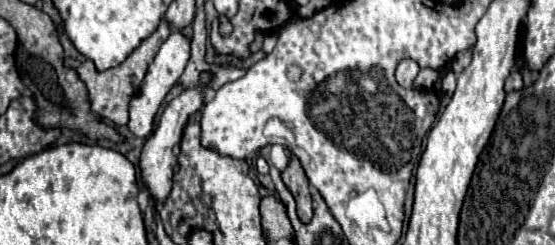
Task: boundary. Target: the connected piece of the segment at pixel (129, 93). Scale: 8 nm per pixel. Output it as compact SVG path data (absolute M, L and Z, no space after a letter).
M163 19L163 21L159 23L157 31L155 31L151 37L147 37L147 39L145 39L123 63L119 63L117 67L111 67L111 69L107 69L107 71L97 71L97 67L95 67L95 63L93 63L91 59L83 61L83 63L77 67L79 77L81 77L81 79L85 81L85 85L87 85L93 113L97 113L99 117L105 117L105 119L109 119L109 121L113 121L113 123L117 123L117 125L127 125L127 121L129 121L129 103L131 103L131 99L139 93L139 89L141 89L141 85L143 85L143 79L145 79L145 75L147 75L149 65L153 63L153 59L155 59L155 55L157 55L157 51L159 51L159 47L161 47L161 43L169 37L169 33L171 33L171 25Z

